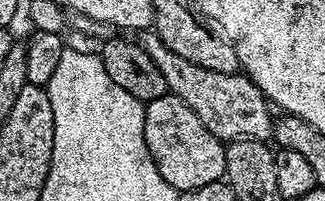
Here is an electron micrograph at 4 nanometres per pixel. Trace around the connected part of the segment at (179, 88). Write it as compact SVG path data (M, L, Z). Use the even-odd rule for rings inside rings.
M143 30L139 34L138 43L154 59L162 75L166 75L169 93L182 98L190 111L194 111L194 115L198 115L205 127L221 141L267 142L273 136L274 117L272 119L270 102L264 92L243 72L219 73L199 67L177 52L170 51L162 43L159 33L153 30Z

